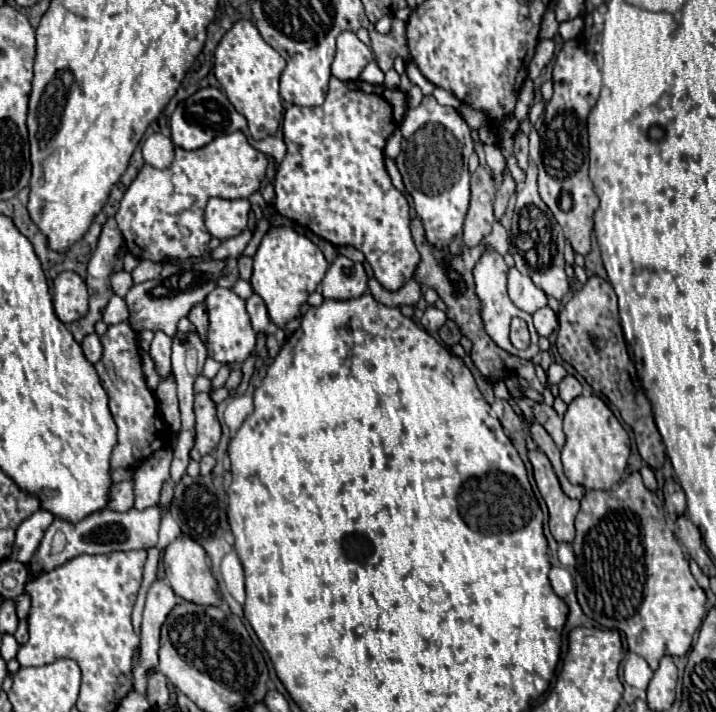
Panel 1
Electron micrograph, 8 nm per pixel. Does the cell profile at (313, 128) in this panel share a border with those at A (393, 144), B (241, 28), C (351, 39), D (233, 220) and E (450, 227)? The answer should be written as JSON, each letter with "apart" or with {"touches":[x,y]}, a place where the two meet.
{"A":{"touches":[386,141]},"B":{"touches":[281,120]},"C":{"touches":[342,79]},"D":"apart","E":{"touches":[403,117]}}

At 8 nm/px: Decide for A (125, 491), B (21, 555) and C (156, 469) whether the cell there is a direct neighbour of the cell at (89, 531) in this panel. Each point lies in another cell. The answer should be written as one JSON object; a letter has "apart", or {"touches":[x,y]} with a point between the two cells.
{"A":{"touches":[119,511]},"B":{"touches":[40,540]},"C":{"touches":[146,507]}}

